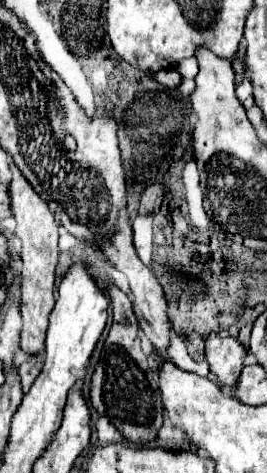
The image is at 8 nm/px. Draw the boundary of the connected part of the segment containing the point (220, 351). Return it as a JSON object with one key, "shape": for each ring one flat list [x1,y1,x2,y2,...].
{"shape":[[212,333,206,339,206,361,212,375,216,375,224,387,234,389,238,385,238,377,244,367,244,355,246,349,236,337]]}

